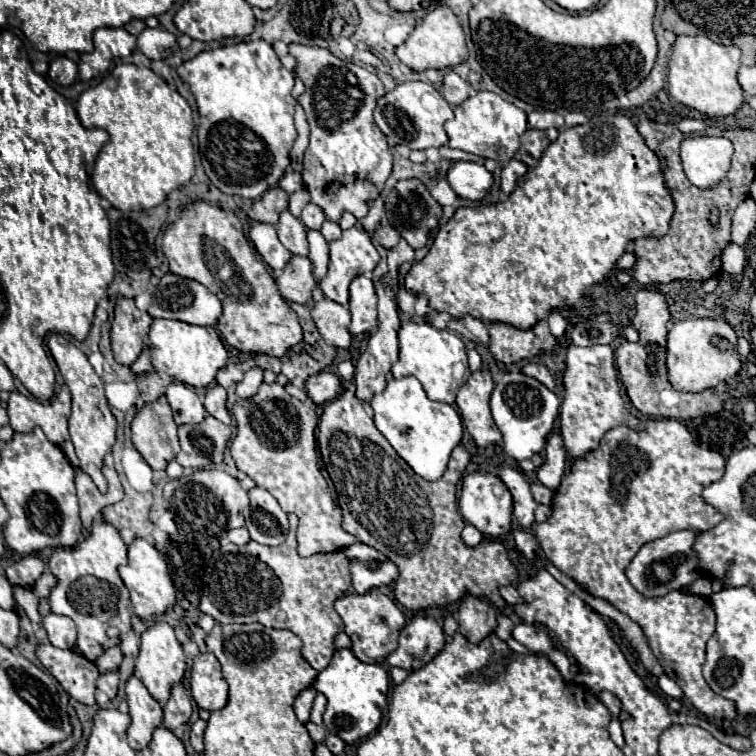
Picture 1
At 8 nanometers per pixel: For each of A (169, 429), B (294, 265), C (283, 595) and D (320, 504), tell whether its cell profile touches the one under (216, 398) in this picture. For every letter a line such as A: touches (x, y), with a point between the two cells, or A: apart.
A: apart
B: apart
C: apart
D: touches (232, 418)

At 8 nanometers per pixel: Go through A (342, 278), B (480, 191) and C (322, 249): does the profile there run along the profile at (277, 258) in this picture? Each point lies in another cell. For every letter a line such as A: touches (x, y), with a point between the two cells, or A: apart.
A: apart
B: apart
C: apart

